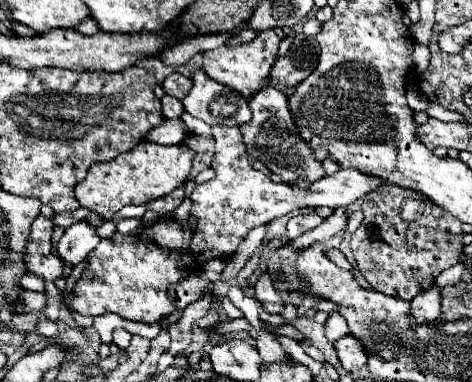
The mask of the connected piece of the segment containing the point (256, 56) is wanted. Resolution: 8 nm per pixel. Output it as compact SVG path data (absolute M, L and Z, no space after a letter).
M263 30L255 40L247 42L247 44L239 44L235 48L221 46L221 48L205 52L203 54L203 70L215 82L233 88L243 98L251 98L265 84L269 84L269 72L273 68L273 62L275 62L275 56L277 56L277 48L279 48L279 36L273 30Z

